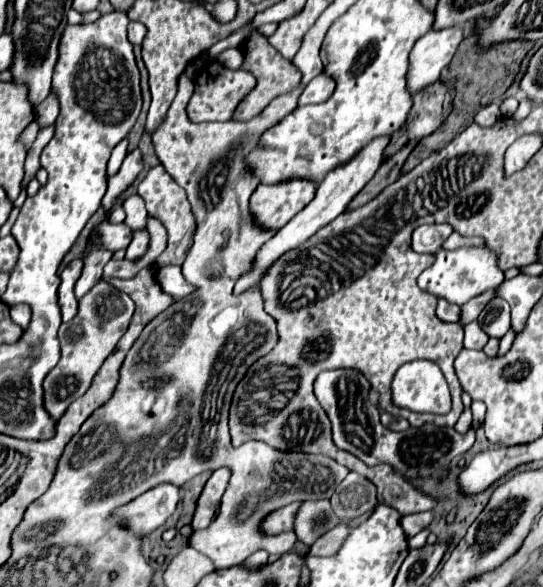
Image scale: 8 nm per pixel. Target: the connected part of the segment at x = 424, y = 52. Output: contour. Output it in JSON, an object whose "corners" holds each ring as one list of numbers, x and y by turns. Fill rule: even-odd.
{"corners":[[454,26,438,32,430,30,414,44,410,52,410,68,406,74,406,86,410,94,440,78,440,72,450,64,462,38,462,28]]}

